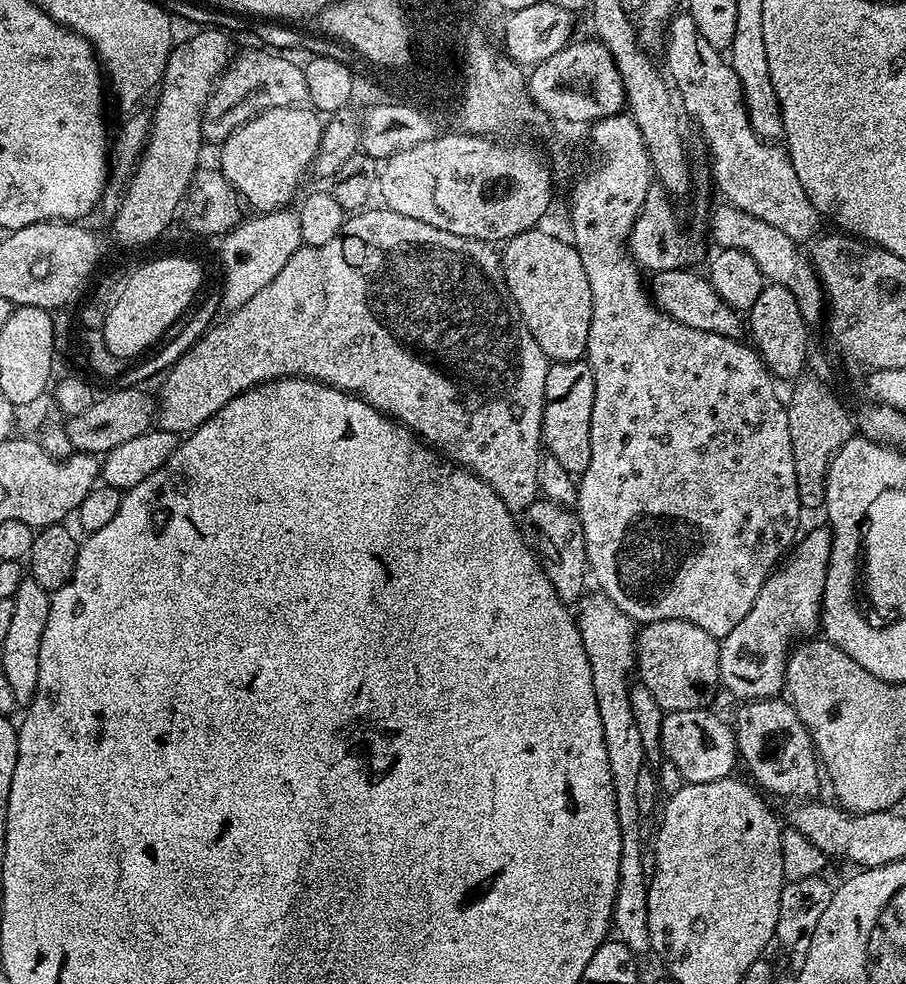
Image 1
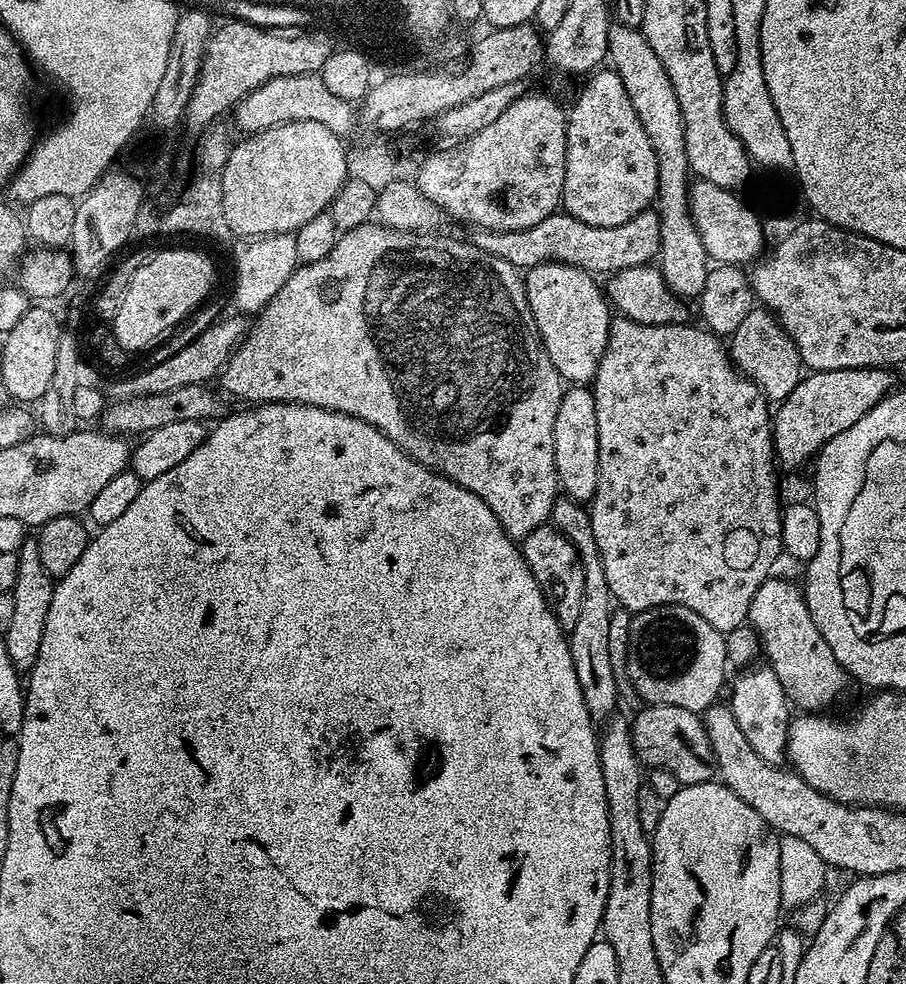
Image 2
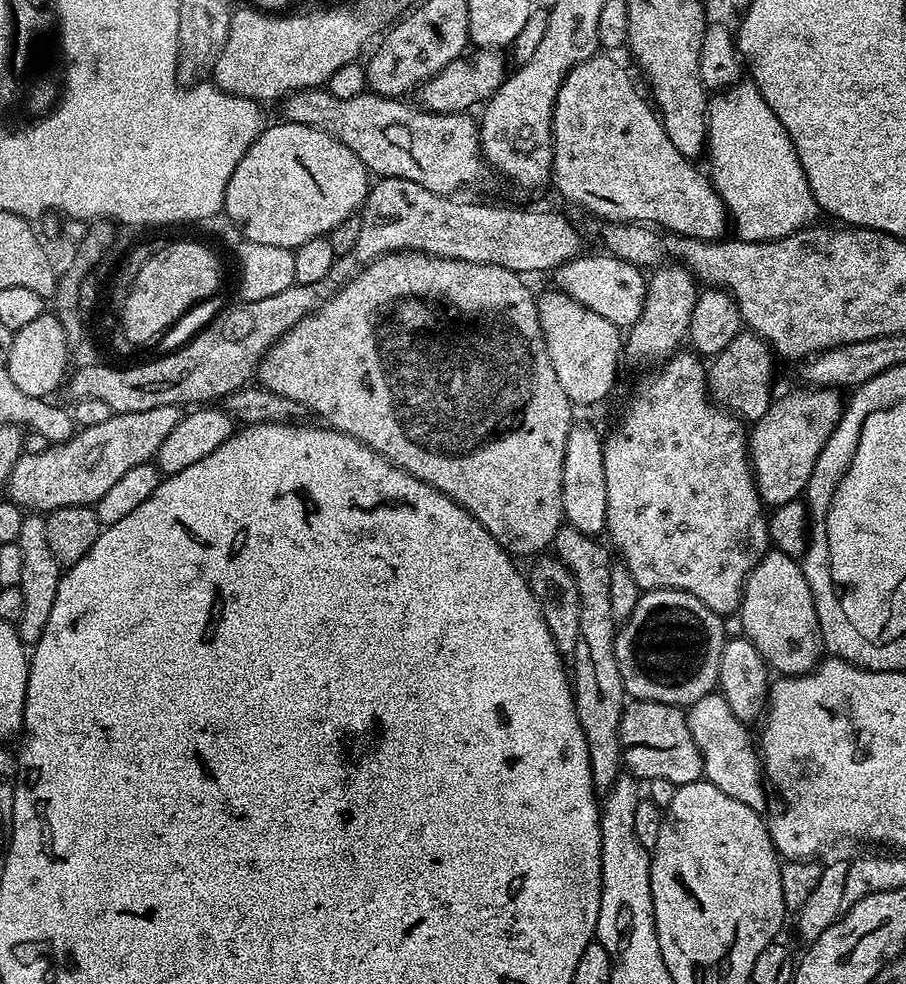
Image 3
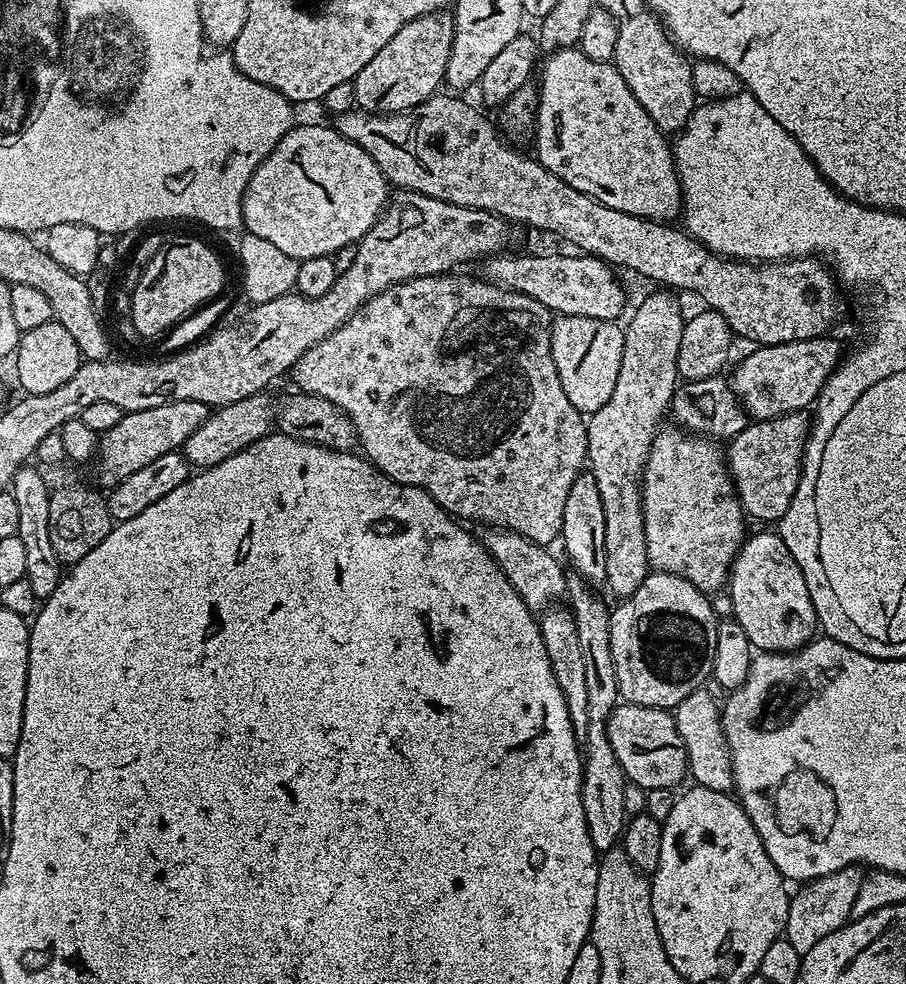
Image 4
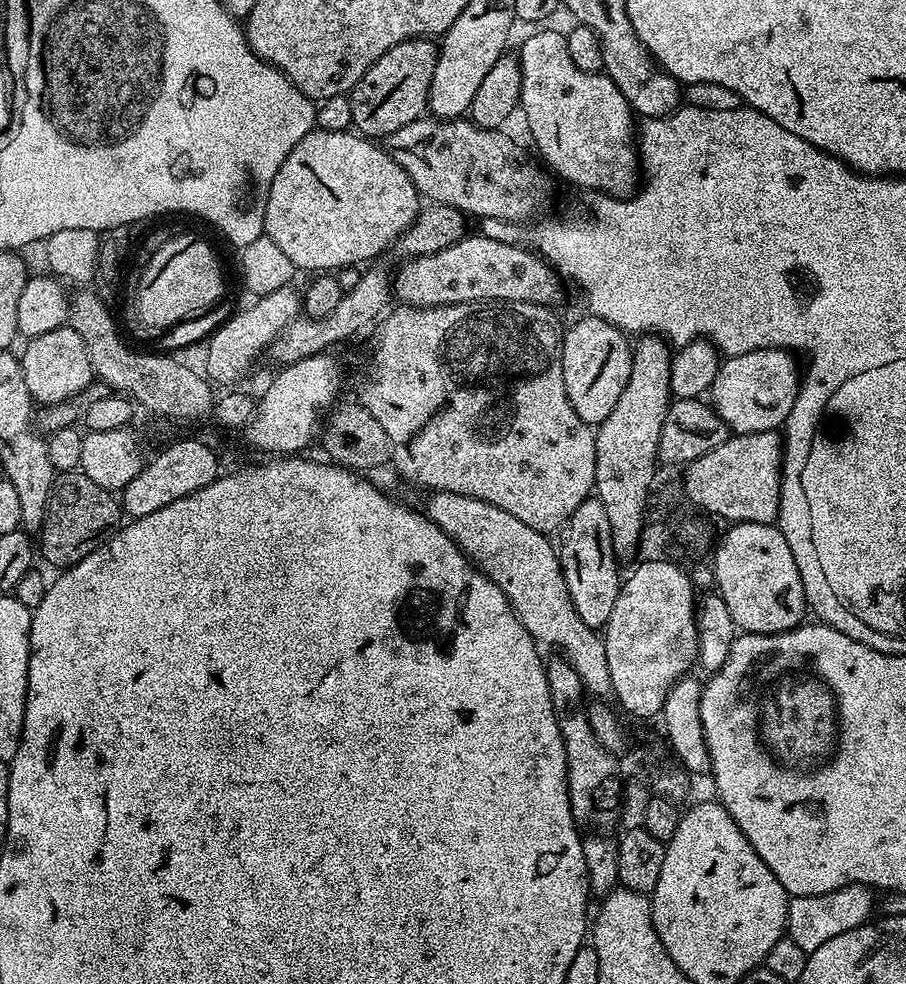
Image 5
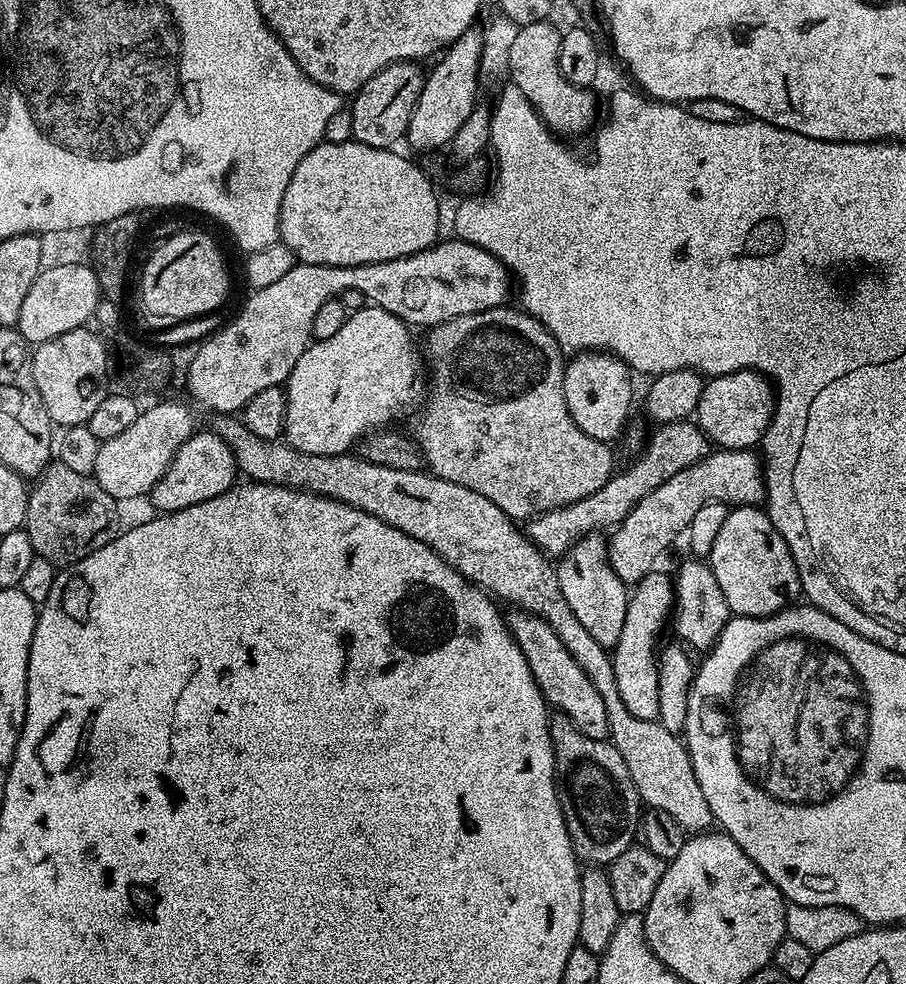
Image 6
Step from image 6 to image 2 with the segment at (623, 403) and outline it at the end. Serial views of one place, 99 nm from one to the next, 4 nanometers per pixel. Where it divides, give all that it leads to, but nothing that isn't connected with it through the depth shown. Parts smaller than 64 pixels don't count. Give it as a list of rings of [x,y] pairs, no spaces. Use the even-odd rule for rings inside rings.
[[[551,260],[549,264],[539,264],[523,273],[524,290],[528,305],[532,311],[534,322],[540,331],[546,354],[550,354],[550,362],[554,362],[554,370],[558,370],[561,380],[572,386],[588,386],[596,378],[598,362],[606,350],[609,326],[614,319],[605,293],[596,285],[597,277],[569,264],[560,264]]]

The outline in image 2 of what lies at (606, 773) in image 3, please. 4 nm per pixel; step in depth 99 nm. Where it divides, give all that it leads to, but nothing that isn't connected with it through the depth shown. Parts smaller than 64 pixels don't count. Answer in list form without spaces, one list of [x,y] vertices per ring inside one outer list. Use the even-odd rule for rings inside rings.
[[[557,495],[550,523],[557,528],[574,546],[577,557],[582,562],[584,585],[582,586],[582,611],[578,614],[578,623],[568,636],[568,648],[574,658],[574,674],[578,674],[578,686],[582,686],[582,698],[586,702],[586,710],[593,721],[604,722],[617,711],[615,676],[610,666],[609,627],[614,601],[610,594],[610,586],[606,582],[606,574],[602,570],[602,558],[598,554],[598,542],[594,538],[594,526],[590,526],[588,508],[579,500],[571,500],[569,496]]]

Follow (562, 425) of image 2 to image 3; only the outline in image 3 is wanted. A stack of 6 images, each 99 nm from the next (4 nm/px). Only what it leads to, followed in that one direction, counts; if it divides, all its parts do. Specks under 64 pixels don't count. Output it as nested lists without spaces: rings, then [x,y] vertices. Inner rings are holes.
[[[573,423],[566,438],[566,462],[562,466],[562,506],[565,521],[585,532],[587,536],[599,537],[605,531],[607,505],[604,440],[590,425]]]

